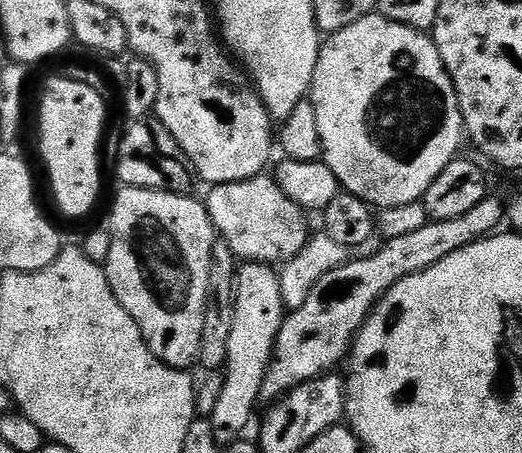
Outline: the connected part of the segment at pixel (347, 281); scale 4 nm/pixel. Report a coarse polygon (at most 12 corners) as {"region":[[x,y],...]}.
{"region":[[503,200],[385,240],[282,320],[262,399],[331,374],[396,281],[487,238]]}

